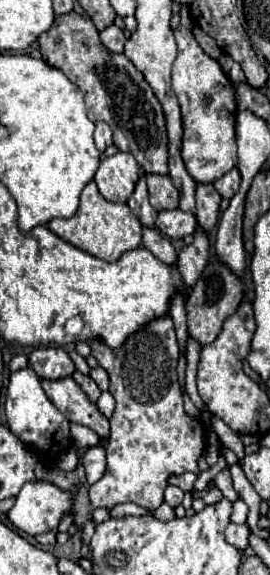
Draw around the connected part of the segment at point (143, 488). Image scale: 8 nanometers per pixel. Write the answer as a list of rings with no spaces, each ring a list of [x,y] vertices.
[[[162,315],[162,317],[152,319],[142,329],[132,333],[120,349],[112,351],[102,341],[92,341],[90,347],[98,365],[108,371],[110,393],[116,399],[116,411],[110,417],[110,437],[108,437],[108,447],[106,447],[108,469],[106,469],[106,475],[90,487],[92,507],[112,509],[118,503],[132,501],[144,509],[156,511],[162,505],[162,493],[164,493],[164,487],[168,487],[168,479],[172,475],[182,475],[186,471],[192,471],[198,475],[200,473],[198,459],[204,455],[204,449],[206,449],[204,425],[184,411],[182,391],[180,391],[180,383],[176,375],[178,341],[176,341],[172,317]]]

